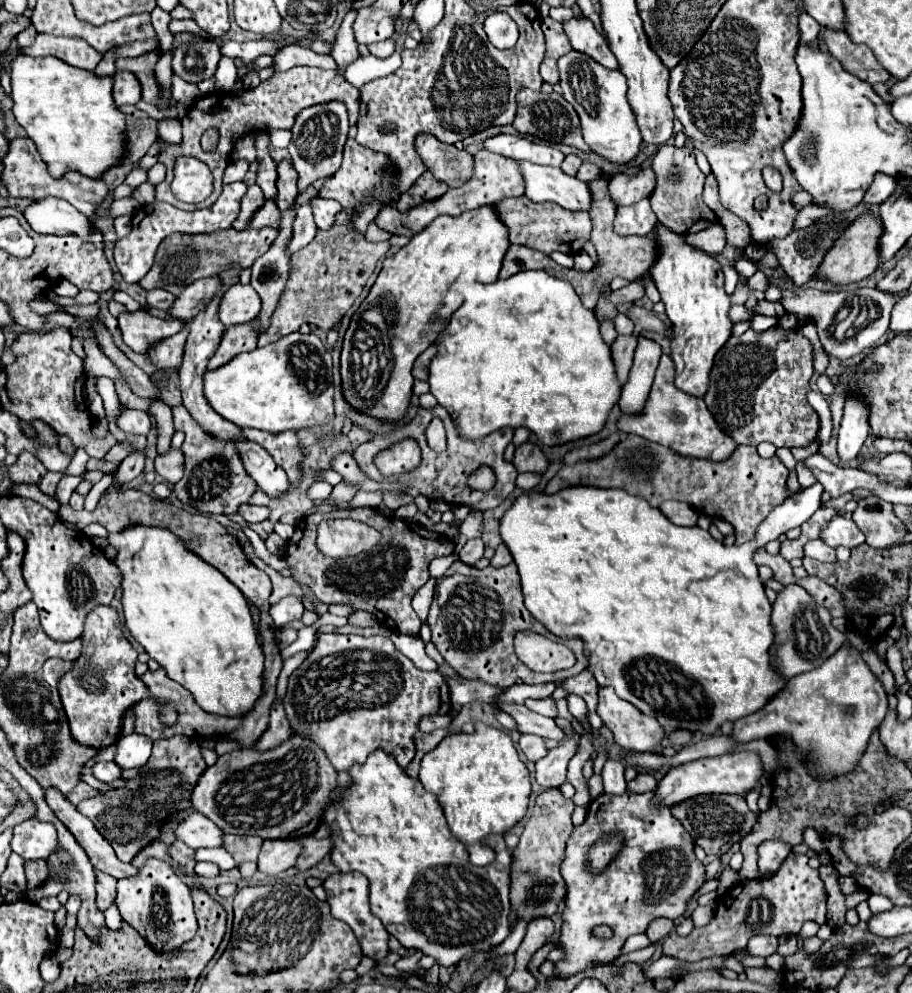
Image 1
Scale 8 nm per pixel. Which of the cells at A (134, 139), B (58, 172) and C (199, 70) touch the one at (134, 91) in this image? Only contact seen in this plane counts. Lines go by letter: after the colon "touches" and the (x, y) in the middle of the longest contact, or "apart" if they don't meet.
A: touches (128, 105)
B: touches (112, 94)
C: apart

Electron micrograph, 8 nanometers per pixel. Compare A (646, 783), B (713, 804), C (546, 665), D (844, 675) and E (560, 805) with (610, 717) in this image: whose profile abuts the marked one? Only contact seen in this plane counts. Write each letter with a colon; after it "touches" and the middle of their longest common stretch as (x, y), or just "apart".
A: apart
B: apart
C: apart
D: touches (640, 751)
E: apart

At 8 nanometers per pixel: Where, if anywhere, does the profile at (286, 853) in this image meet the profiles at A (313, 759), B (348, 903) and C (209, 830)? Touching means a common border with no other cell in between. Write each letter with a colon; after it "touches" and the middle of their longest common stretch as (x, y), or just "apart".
A: touches (281, 838)
B: apart
C: apart

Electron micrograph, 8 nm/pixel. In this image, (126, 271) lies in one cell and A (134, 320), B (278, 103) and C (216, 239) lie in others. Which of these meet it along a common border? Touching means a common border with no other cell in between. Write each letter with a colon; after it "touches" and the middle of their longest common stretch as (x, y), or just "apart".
A: apart
B: touches (193, 209)
C: touches (172, 234)

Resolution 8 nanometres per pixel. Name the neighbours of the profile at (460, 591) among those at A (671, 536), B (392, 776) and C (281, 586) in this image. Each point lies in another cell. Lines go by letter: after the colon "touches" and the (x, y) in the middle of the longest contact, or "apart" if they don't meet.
A: touches (524, 602)
B: apart
C: apart

